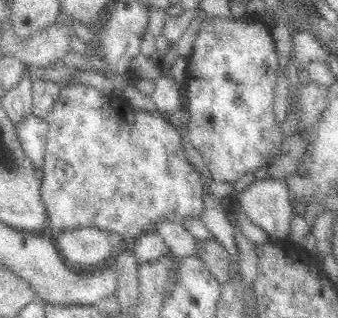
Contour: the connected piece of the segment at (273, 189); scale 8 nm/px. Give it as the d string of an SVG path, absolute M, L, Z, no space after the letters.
M285 179L255 180L237 194L248 219L272 242L287 238L294 210Z

